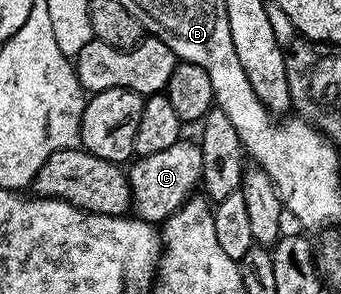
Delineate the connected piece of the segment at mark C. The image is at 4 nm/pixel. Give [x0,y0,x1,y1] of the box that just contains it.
[128,137,203,225]

